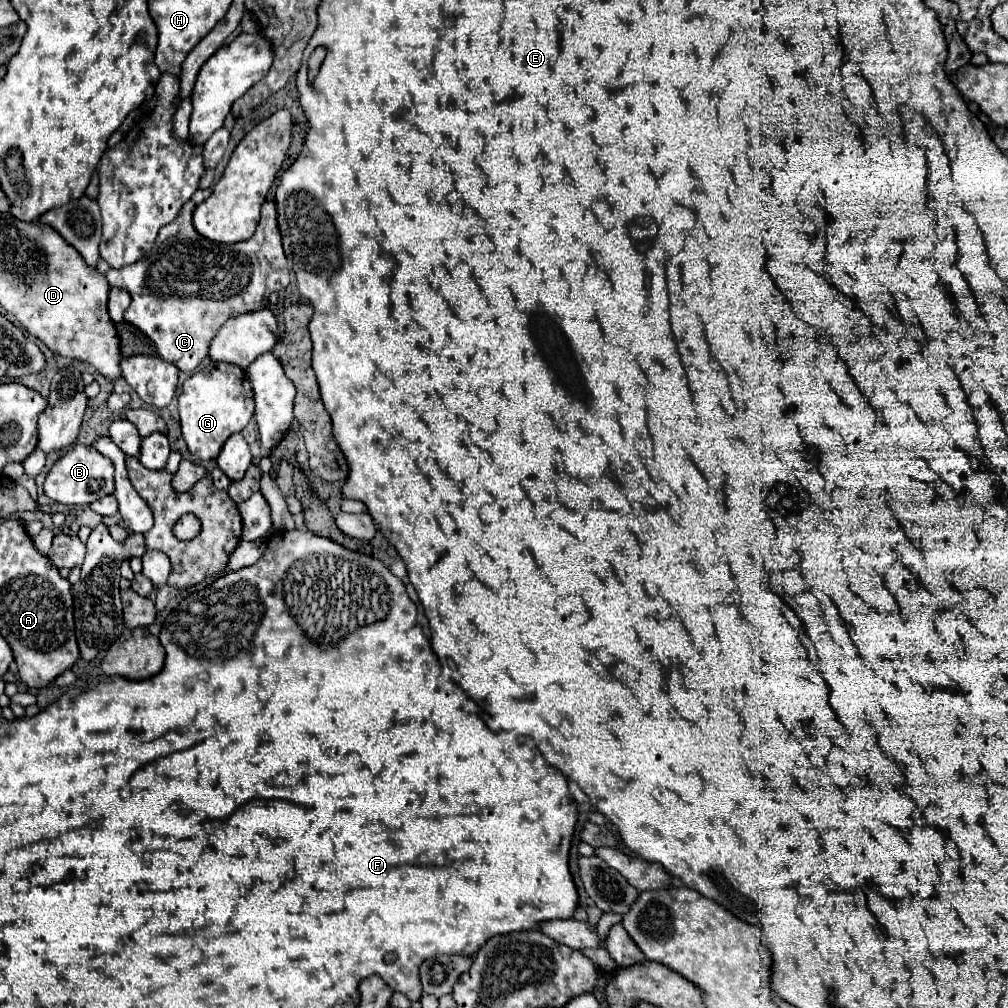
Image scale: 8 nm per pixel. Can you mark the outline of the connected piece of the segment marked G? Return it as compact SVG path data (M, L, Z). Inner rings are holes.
M214 362L208 368L192 374L182 384L182 394L178 398L178 412L182 422L182 436L192 456L198 460L216 458L226 438L232 436L234 432L242 432L252 418L254 400L246 372L234 364Z

